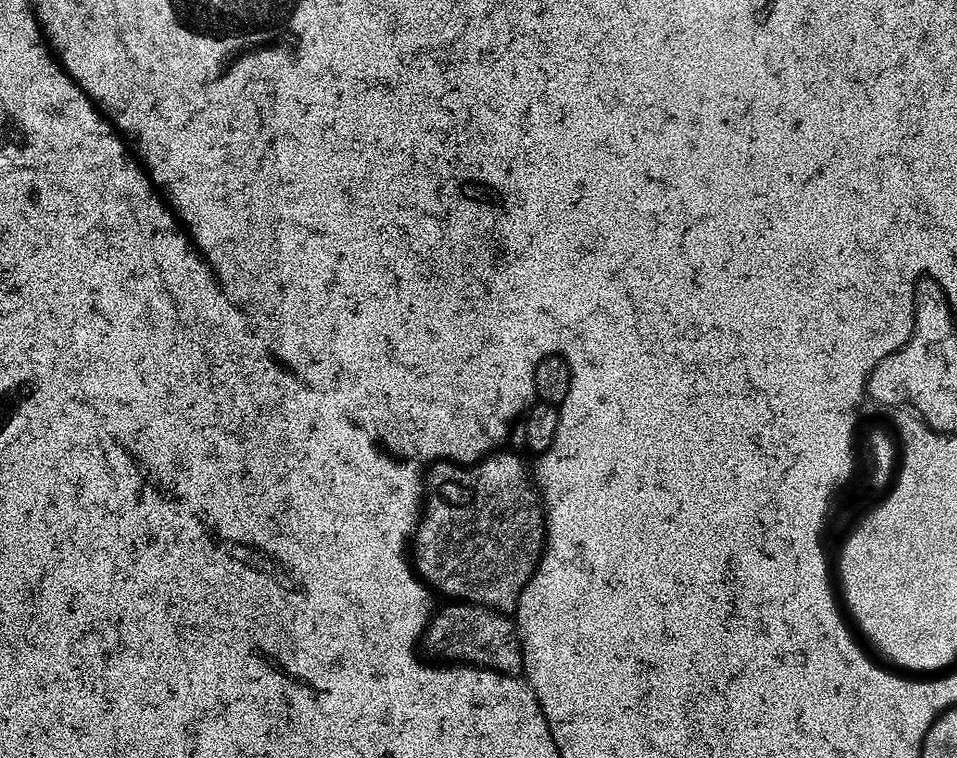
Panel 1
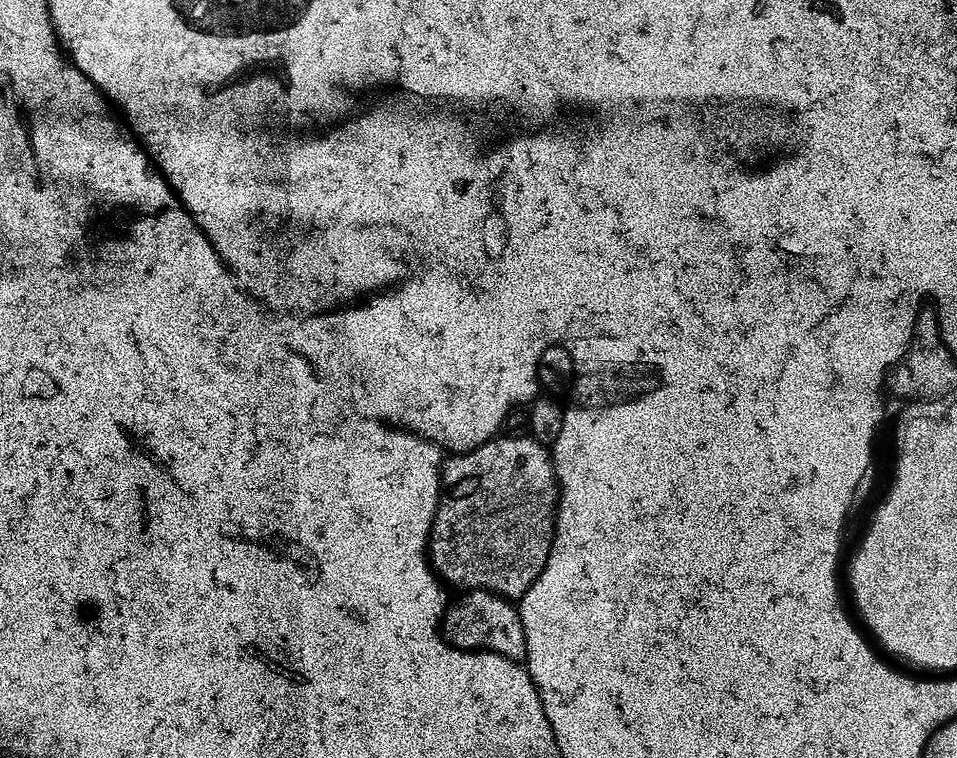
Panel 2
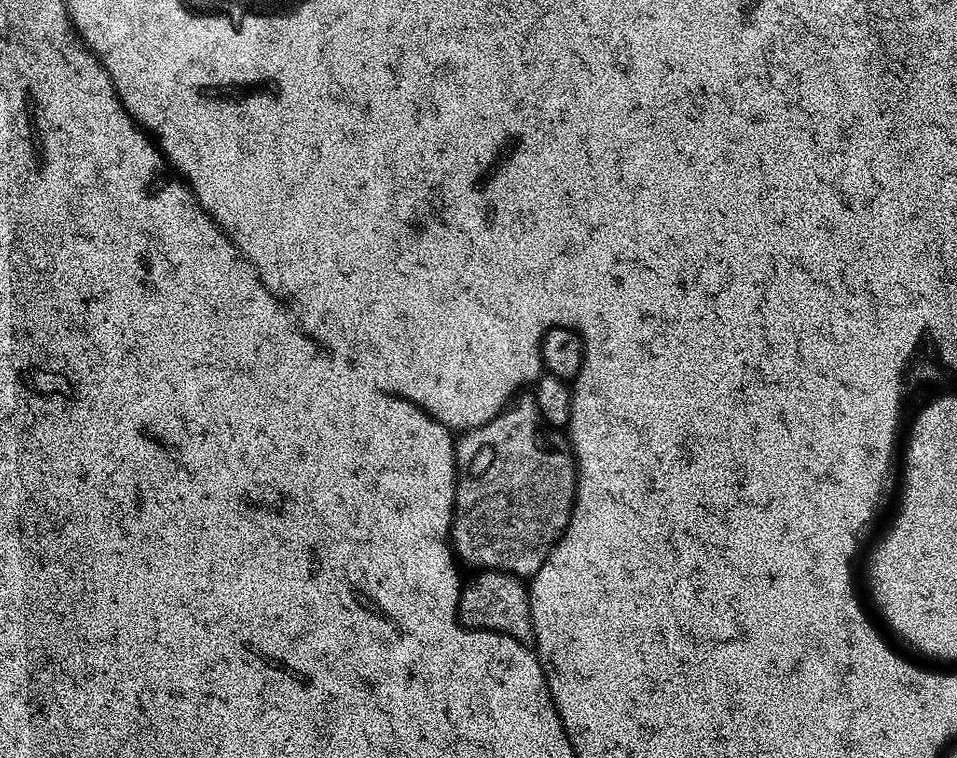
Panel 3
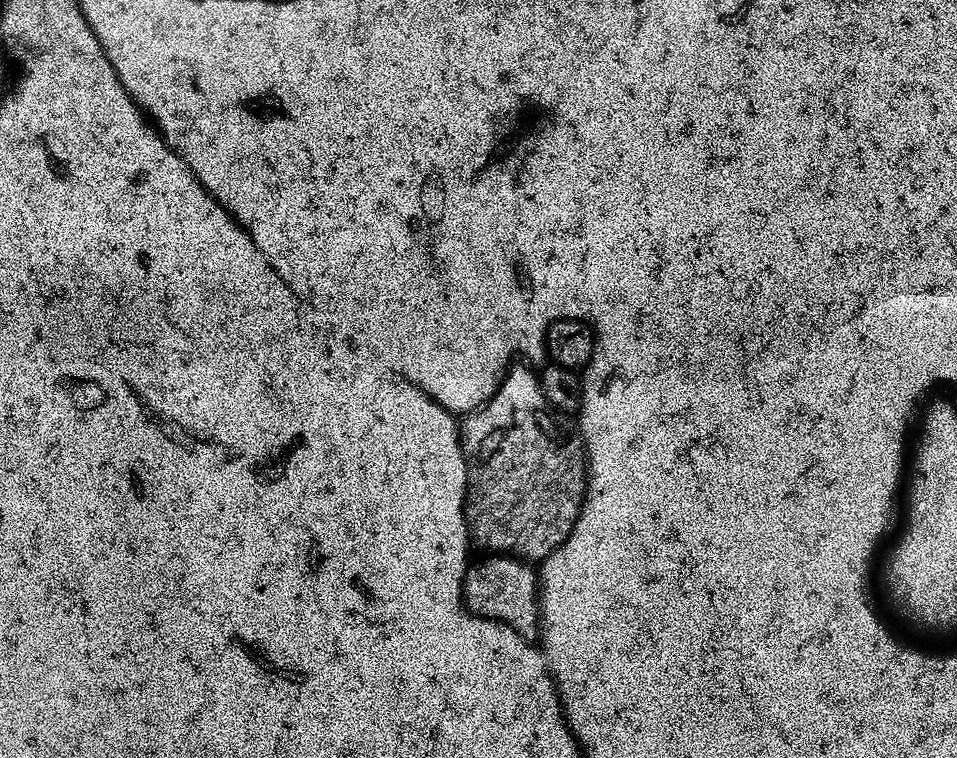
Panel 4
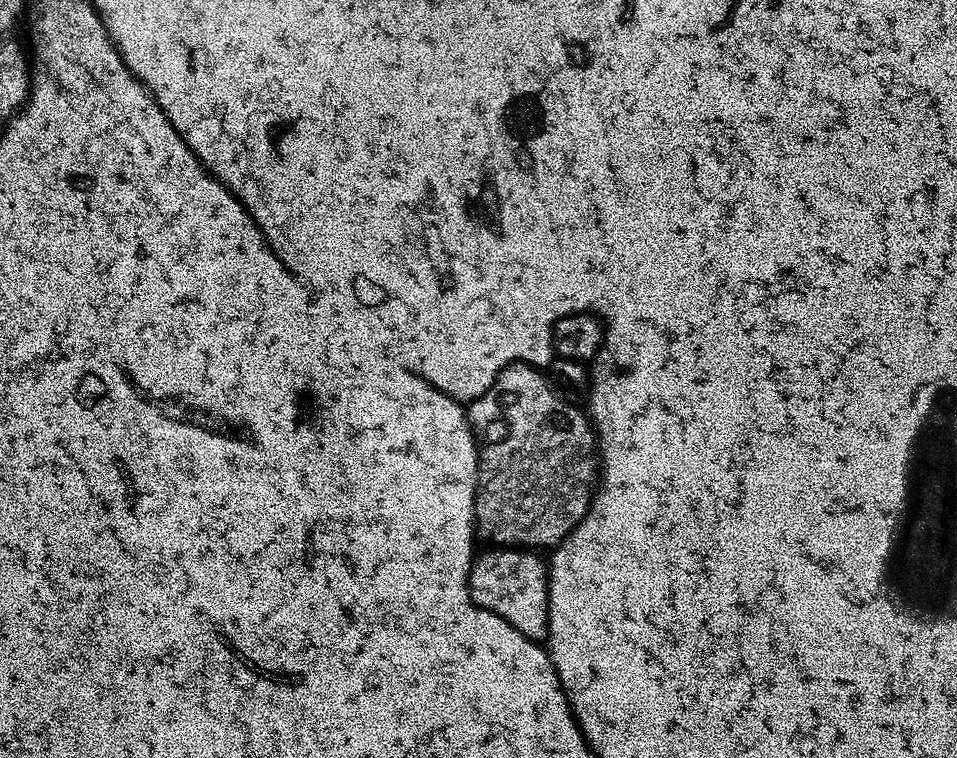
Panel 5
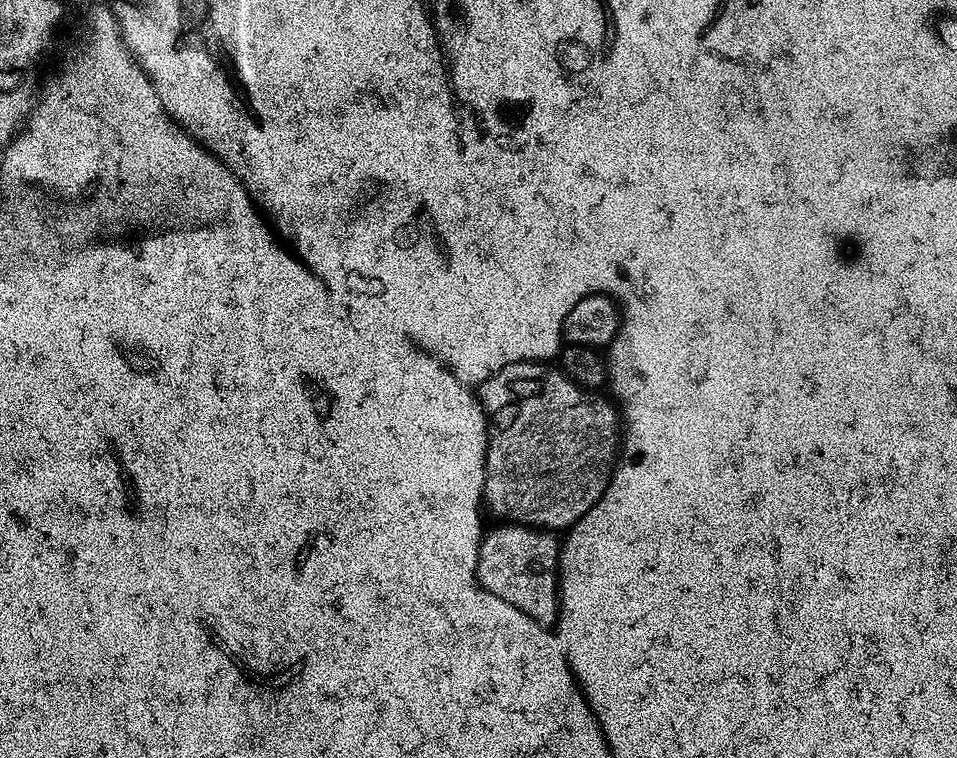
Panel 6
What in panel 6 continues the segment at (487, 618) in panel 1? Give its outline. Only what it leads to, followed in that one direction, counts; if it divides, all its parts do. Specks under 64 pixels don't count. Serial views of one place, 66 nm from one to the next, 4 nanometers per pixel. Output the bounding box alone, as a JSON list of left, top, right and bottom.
[476,527,562,625]

